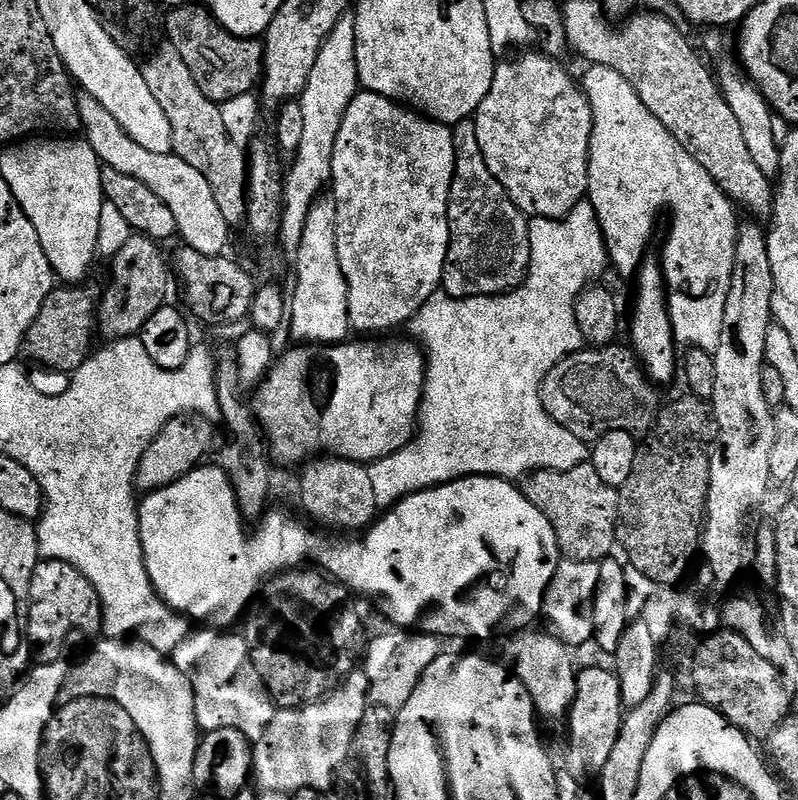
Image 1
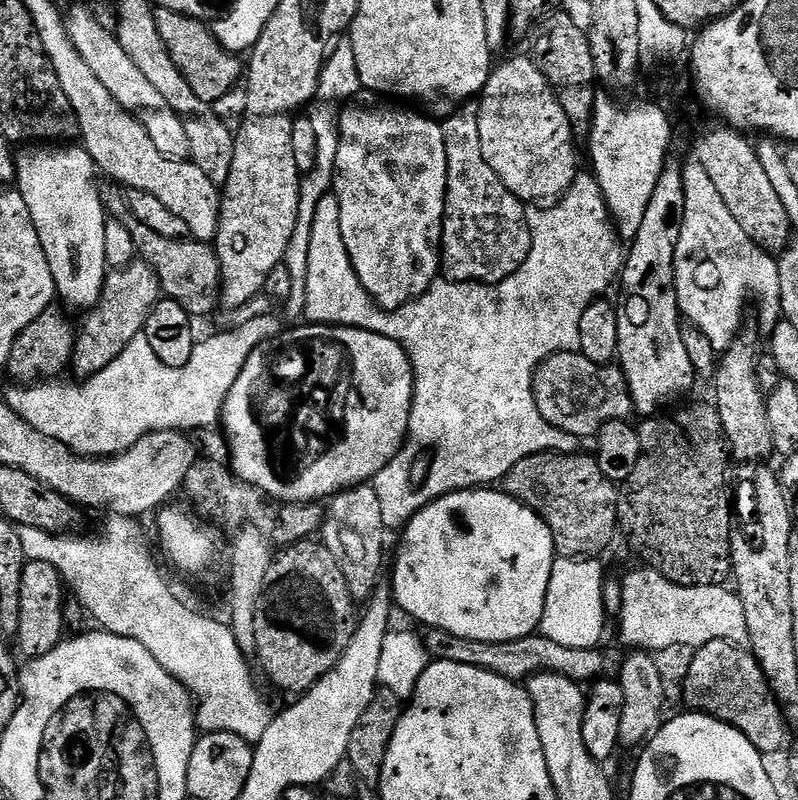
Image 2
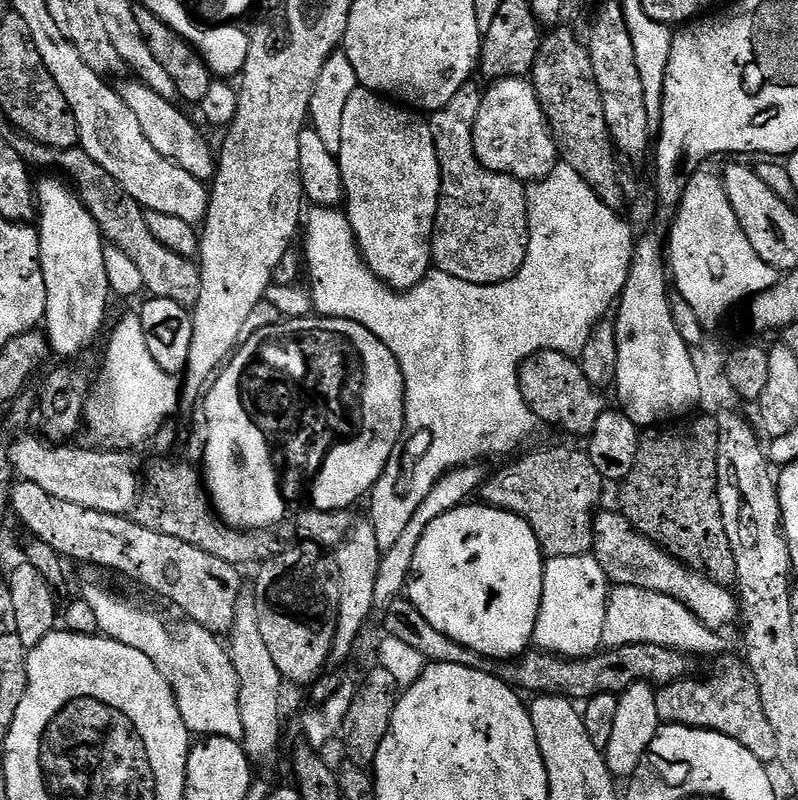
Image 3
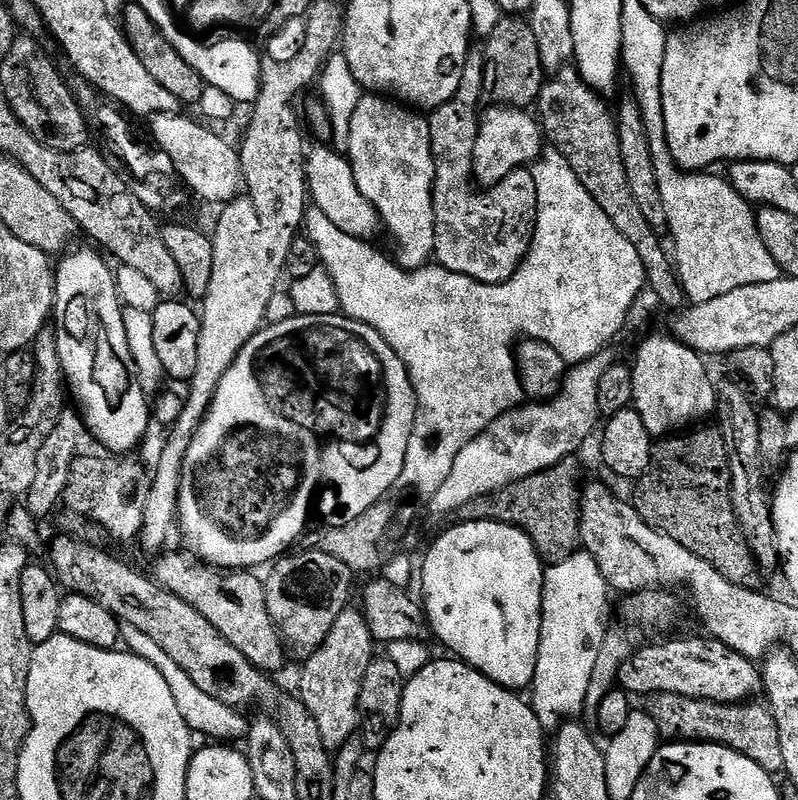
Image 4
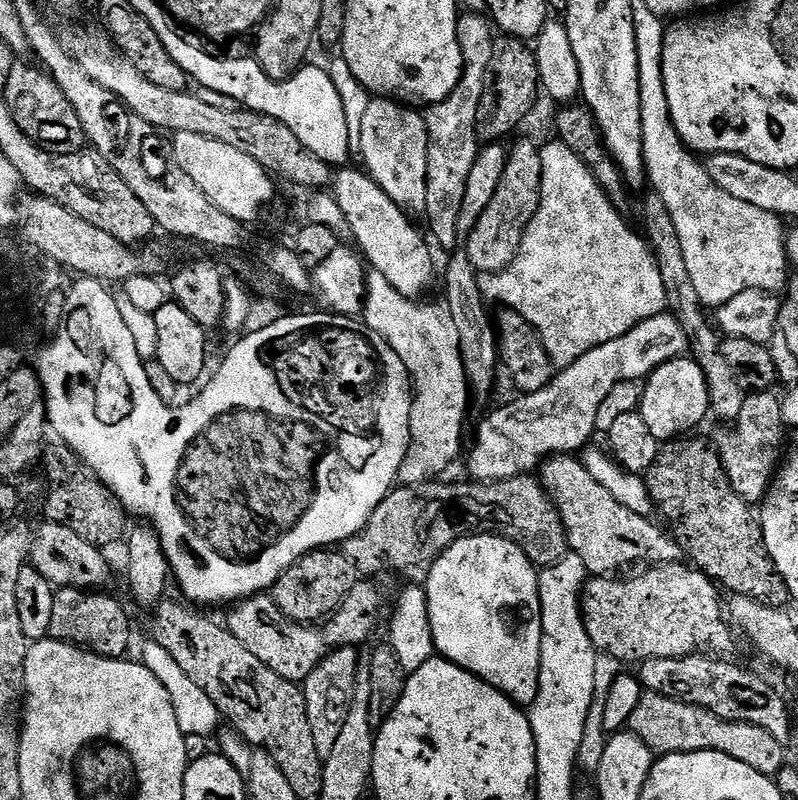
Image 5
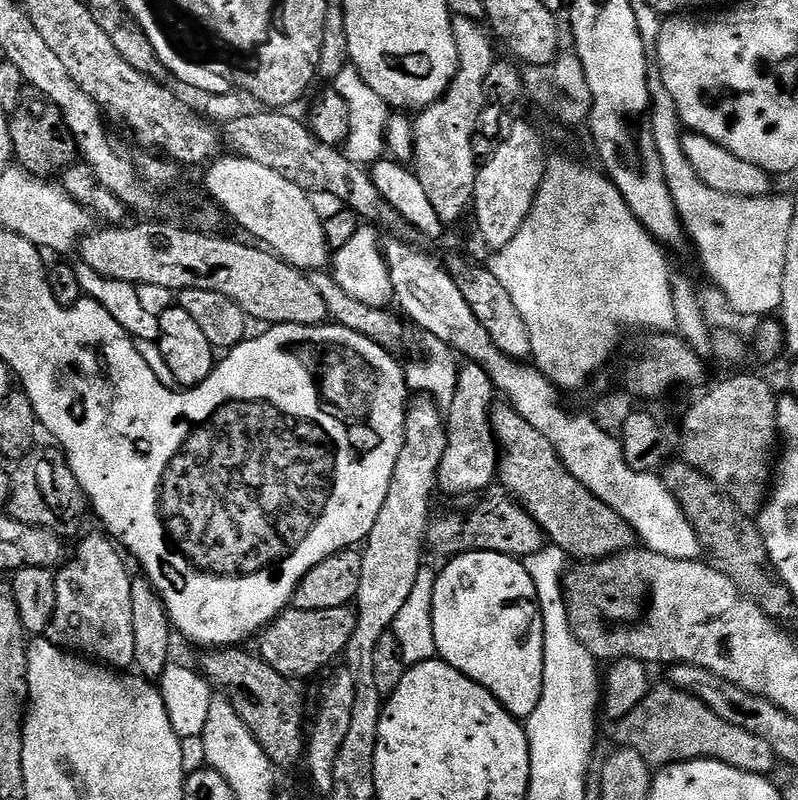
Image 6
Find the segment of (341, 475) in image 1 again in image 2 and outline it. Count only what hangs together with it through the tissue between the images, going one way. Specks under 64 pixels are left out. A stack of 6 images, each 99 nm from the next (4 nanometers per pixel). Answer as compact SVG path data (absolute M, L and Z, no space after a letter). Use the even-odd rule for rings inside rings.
M371 483L358 484L354 488L345 488L337 492L326 504L324 524L318 533L319 539L330 550L346 586L350 586L352 599L367 602L376 593L381 583L380 571L385 571L384 535L386 529L382 522L382 506L378 503L378 494Z

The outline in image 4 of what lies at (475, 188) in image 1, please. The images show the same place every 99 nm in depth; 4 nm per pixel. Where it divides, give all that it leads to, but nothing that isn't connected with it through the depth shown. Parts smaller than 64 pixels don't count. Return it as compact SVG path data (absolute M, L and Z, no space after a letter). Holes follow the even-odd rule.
M480 50L469 51L468 61L462 70L462 82L458 82L458 90L450 102L431 109L427 117L432 139L432 156L436 160L436 177L432 183L432 201L434 202L434 222L436 223L436 250L434 260L437 265L451 272L469 276L483 283L497 283L498 276L488 269L484 256L498 256L502 248L514 244L520 252L527 254L532 245L532 234L536 223L536 207L538 206L538 192L534 186L534 178L527 167L512 172L502 182L491 185L486 196L488 205L482 212L482 218L476 216L468 218L468 211L472 208L472 188L474 177L472 175L472 155L474 142L480 129L482 107L480 100L484 96L484 53Z

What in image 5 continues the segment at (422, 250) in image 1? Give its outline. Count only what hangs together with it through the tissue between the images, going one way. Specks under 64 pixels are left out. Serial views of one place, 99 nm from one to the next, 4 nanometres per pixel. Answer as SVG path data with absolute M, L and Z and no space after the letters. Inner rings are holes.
M376 98L366 110L366 118L358 126L358 156L364 159L363 167L372 180L389 198L409 214L423 213L426 209L428 185L428 127L415 107L387 98Z

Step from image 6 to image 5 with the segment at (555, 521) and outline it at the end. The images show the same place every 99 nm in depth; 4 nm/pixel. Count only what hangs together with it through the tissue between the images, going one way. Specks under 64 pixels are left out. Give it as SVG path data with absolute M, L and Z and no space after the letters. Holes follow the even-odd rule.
M572 454L549 456L538 469L538 479L562 518L571 555L582 558L593 577L623 573L620 571L631 564L655 566L675 564L681 559L680 545L675 539L652 518L626 510L626 506L586 470L583 459Z

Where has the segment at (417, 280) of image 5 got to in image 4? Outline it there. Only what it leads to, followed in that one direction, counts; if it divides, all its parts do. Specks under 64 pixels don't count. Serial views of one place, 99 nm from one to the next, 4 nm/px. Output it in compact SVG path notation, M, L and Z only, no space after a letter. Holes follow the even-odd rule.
M320 142L317 148L309 147L306 152L304 178L308 181L311 203L322 210L322 214L326 214L326 218L330 218L334 226L346 230L346 234L359 240L371 241L376 228L378 232L377 214L362 190L358 190L358 182L354 182L354 170L348 164L347 155L340 153L339 156L335 147L325 144Z

